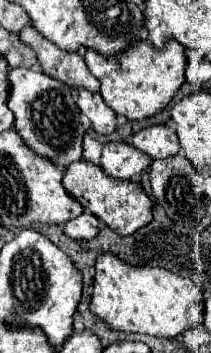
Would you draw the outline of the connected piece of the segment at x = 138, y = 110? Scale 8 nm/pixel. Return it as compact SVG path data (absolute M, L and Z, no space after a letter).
M138 41L128 51L118 53L114 59L106 59L96 51L86 51L84 61L92 75L100 81L100 95L104 103L130 121L146 121L160 113L186 81L186 51L178 41L168 41L164 51Z

